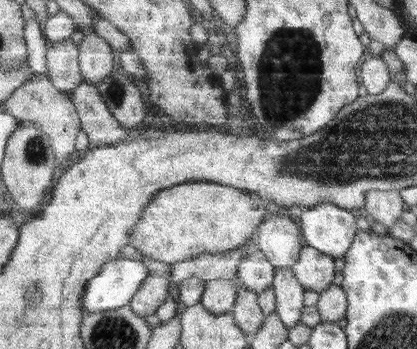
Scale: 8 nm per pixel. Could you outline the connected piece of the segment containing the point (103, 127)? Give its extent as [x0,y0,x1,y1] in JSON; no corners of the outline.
[70,82,130,147]

